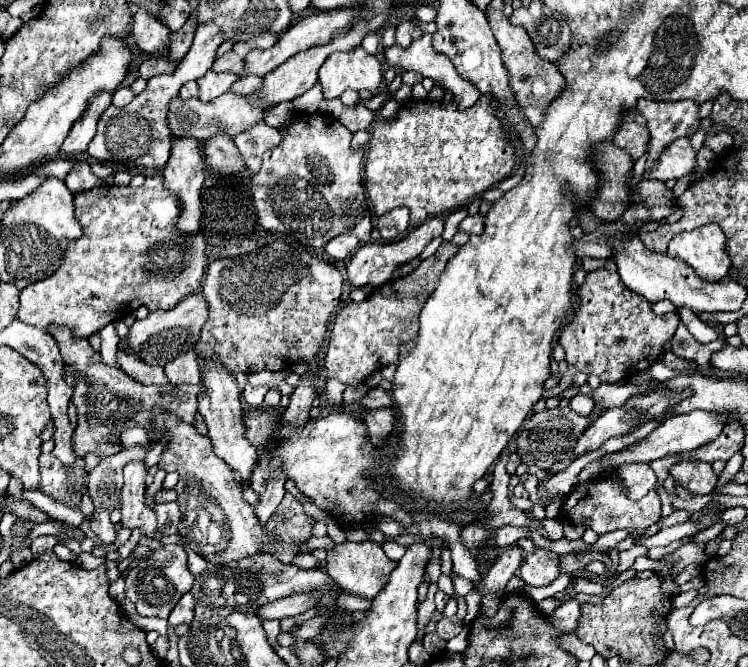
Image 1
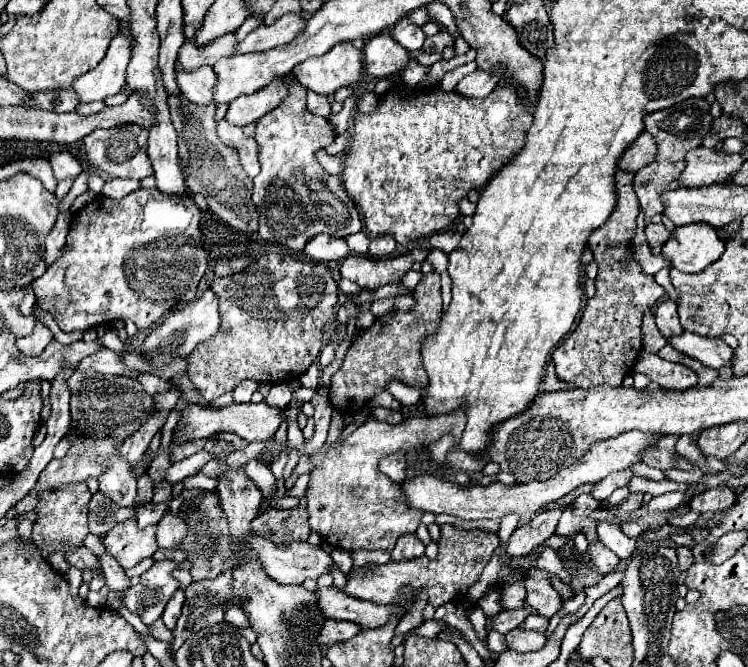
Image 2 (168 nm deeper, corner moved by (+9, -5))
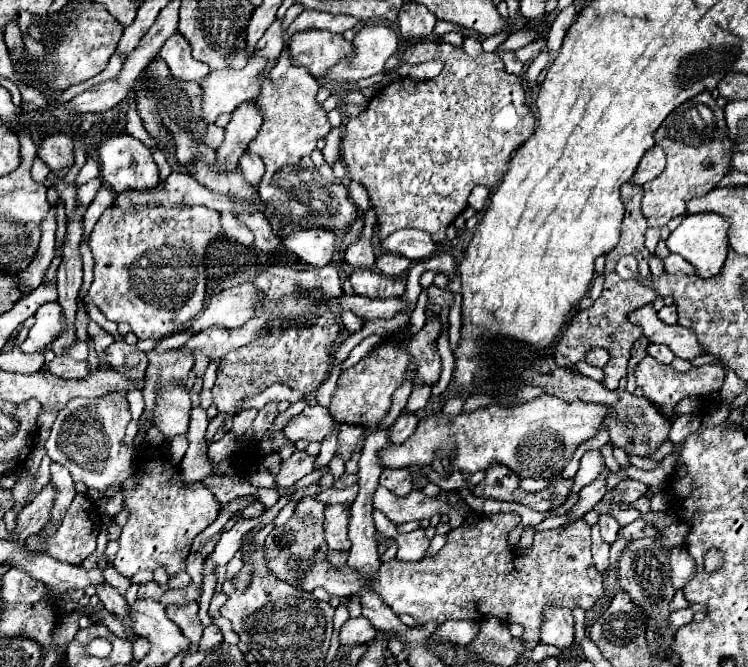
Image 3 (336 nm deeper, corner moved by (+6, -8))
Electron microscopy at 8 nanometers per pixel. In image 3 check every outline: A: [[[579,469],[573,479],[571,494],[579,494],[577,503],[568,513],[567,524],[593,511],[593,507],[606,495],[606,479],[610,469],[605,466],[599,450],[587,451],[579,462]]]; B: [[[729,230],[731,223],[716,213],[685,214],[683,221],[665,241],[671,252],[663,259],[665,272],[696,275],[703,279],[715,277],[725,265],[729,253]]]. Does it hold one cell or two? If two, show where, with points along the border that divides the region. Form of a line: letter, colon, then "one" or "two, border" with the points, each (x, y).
A: two, border (604, 465), (598, 474), (579, 493)
B: two, border (671, 253), (674, 252), (681, 255), (696, 270), (698, 275)

